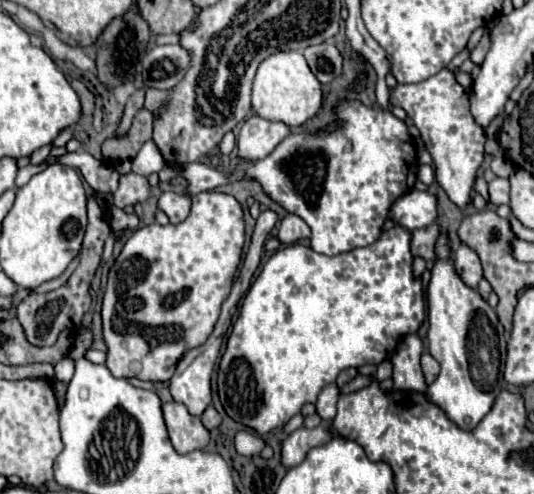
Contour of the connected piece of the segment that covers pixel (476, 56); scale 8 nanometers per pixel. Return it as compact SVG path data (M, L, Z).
M484 34L482 40L480 40L480 44L470 52L470 60L472 60L476 66L480 66L480 64L484 62L484 56L486 56L488 48L490 48L490 40L488 40L488 34Z

